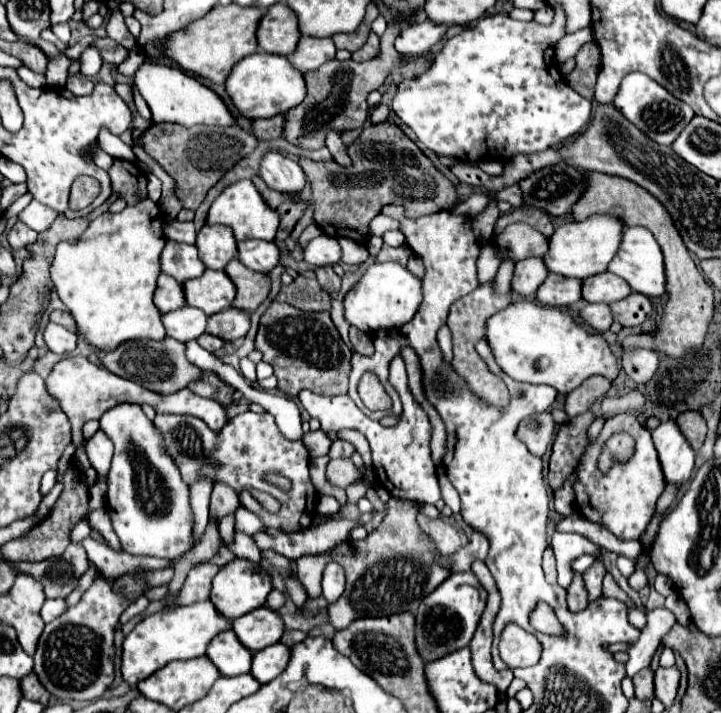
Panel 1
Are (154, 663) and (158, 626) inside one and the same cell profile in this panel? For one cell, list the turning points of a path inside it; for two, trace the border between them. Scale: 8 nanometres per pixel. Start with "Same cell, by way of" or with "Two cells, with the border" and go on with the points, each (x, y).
Same cell, by way of (150, 660), (158, 652)

